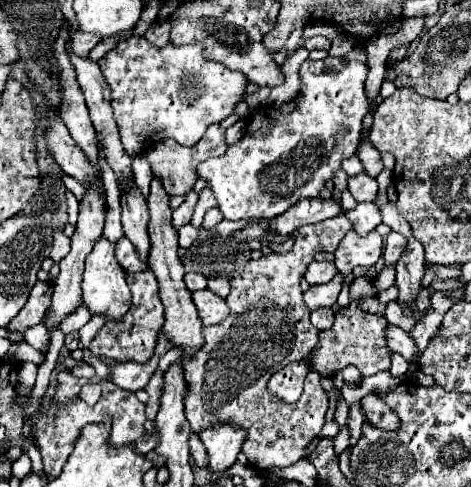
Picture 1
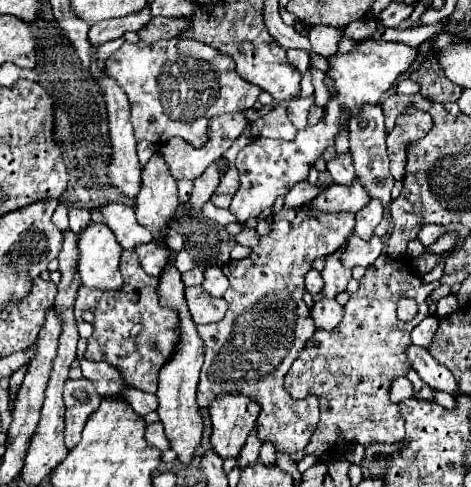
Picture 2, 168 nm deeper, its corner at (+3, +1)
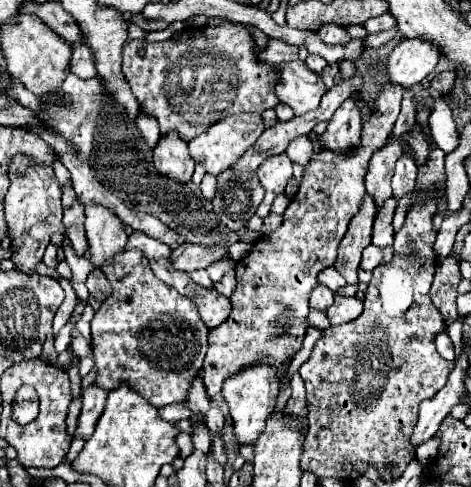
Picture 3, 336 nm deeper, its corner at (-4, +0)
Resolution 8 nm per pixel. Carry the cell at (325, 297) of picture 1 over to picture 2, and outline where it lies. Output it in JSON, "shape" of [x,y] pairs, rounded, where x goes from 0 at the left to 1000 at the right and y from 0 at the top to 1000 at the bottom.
{"shape":[[[711,515],[707,524],[694,528],[682,565],[690,573],[690,593],[686,593],[690,610],[711,610],[715,602],[732,598],[737,581],[745,577],[745,552],[732,552],[724,544],[724,515]]]}

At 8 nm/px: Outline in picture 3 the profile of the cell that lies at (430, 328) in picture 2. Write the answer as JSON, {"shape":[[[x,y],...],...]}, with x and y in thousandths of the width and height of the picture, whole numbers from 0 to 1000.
{"shape":[[[934,682],[930,690],[926,690],[926,715],[930,715],[930,727],[938,731],[938,735],[947,735],[947,739],[964,739],[964,706],[960,706],[960,698],[955,698],[955,690],[947,686],[947,682]]]}

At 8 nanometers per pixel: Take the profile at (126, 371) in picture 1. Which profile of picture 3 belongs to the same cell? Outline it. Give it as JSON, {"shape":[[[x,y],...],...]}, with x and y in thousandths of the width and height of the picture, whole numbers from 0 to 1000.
{"shape":[[[204,784],[187,789],[187,797],[174,805],[174,842],[166,858],[161,895],[174,895],[183,903],[200,887],[200,871],[221,842],[225,817],[229,817],[229,801],[204,793]]]}

